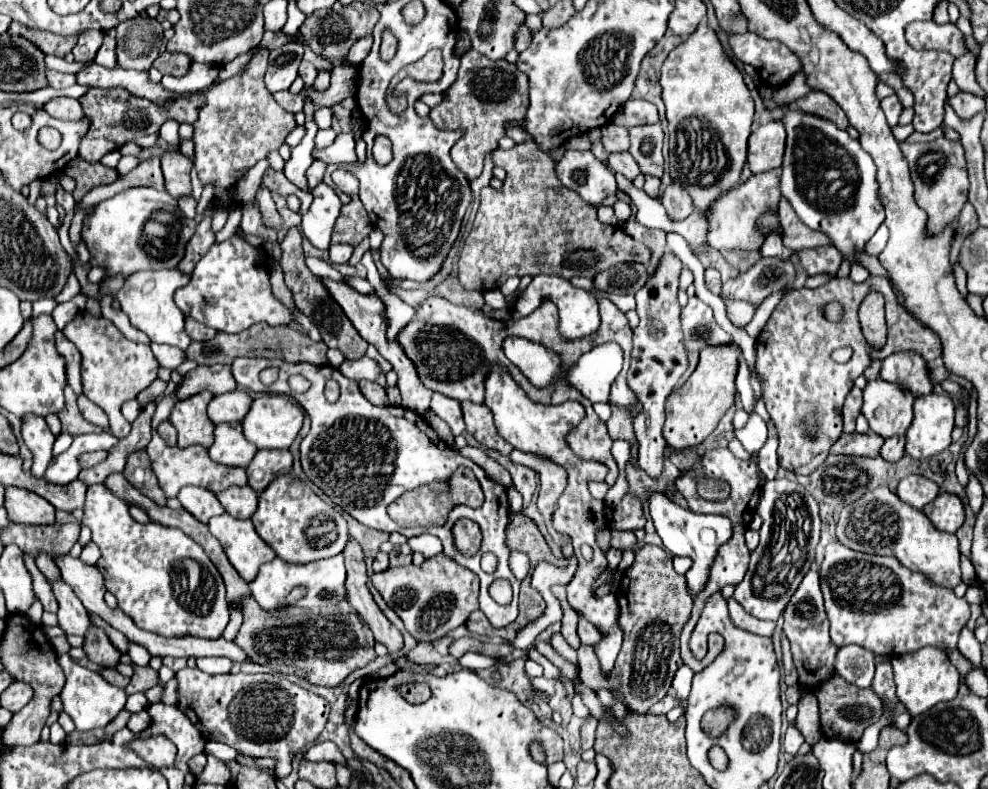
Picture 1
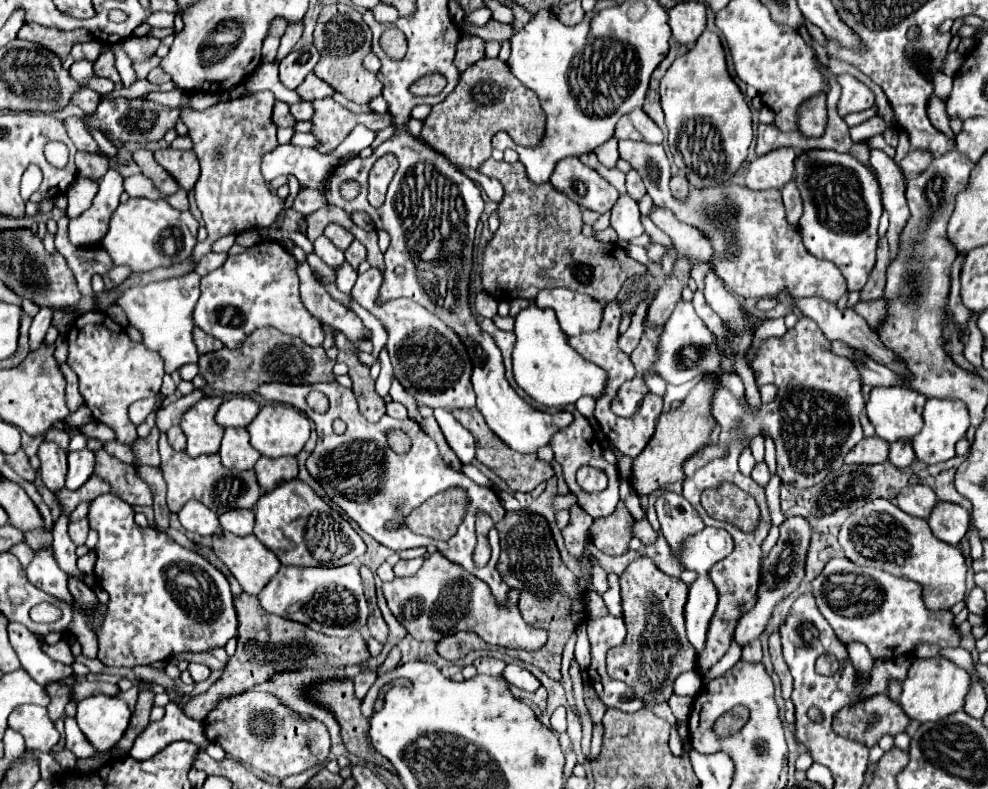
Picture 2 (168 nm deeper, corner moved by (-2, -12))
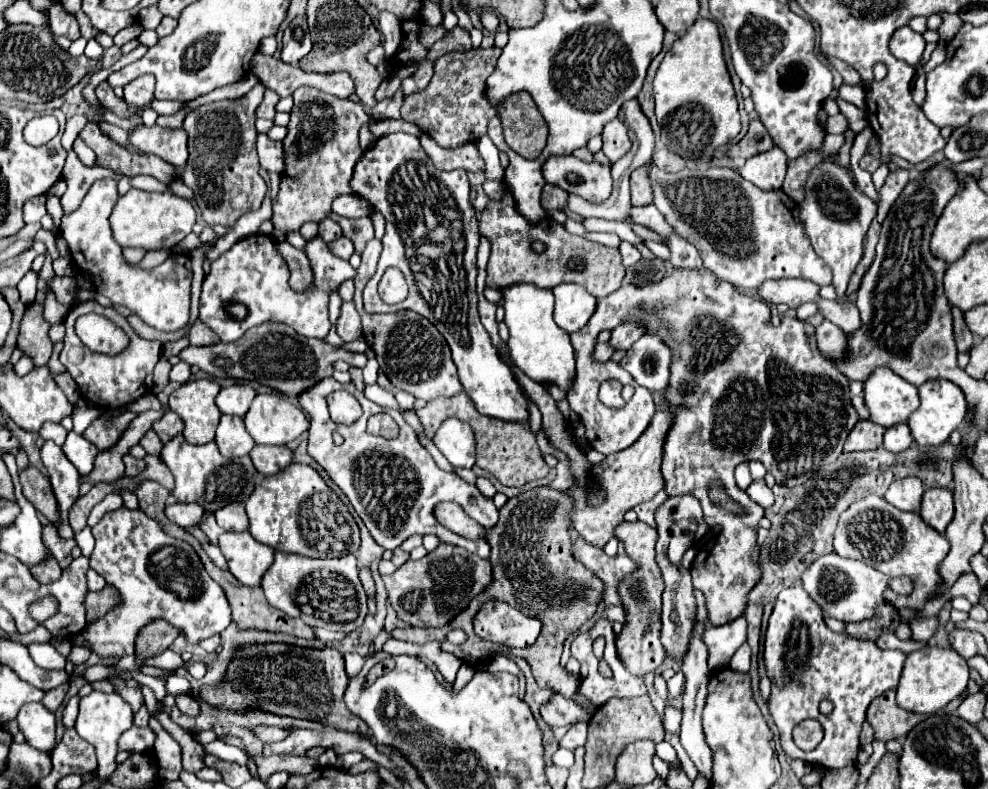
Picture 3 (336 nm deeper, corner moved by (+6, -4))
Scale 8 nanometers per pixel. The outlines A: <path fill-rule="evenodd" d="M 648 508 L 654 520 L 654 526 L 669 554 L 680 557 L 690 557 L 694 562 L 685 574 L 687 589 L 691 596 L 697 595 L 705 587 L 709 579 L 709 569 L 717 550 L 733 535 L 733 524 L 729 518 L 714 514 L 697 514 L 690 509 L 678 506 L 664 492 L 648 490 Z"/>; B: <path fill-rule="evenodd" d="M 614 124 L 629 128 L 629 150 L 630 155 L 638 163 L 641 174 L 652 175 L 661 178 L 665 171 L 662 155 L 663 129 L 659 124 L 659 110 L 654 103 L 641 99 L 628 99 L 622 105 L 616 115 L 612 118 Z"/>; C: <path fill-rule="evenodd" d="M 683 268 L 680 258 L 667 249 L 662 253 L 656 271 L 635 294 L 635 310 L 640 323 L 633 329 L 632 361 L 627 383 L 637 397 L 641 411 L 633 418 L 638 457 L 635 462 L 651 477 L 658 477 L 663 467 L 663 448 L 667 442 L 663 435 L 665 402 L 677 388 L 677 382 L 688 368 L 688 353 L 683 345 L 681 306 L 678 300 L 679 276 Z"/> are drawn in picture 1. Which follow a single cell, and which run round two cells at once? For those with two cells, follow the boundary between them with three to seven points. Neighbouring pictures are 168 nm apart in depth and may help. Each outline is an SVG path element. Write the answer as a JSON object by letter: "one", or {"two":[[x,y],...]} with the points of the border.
{"A":"one","B":{"two":[[658,123],[633,125],[629,128]]},"C":"one"}

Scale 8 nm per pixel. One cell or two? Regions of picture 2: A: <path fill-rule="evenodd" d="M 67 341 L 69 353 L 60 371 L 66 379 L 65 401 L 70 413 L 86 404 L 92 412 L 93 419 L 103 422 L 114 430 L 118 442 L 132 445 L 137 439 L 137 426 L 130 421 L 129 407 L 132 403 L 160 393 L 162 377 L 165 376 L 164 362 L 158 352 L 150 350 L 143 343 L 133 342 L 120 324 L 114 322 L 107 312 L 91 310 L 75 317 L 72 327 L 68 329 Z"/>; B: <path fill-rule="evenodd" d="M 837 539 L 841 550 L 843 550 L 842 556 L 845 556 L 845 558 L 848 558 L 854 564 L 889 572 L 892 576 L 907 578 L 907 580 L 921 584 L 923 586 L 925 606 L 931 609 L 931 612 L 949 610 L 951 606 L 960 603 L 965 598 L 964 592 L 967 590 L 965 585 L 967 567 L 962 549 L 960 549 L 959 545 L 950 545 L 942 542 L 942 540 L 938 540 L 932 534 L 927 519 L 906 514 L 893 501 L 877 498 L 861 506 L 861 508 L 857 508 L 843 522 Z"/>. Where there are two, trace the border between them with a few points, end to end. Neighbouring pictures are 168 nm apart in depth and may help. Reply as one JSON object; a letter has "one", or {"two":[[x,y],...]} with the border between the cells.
{"A":{"two":[[67,362],[67,365],[78,378],[78,391],[83,403]]},"B":"one"}

